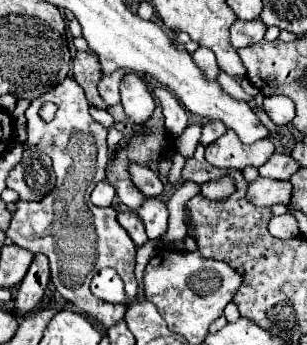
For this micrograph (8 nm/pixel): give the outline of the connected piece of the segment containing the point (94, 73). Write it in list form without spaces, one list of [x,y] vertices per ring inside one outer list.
[[[78,51],[74,61],[72,61],[72,77],[82,85],[86,87],[86,95],[88,95],[88,101],[100,109],[106,109],[106,105],[102,103],[100,95],[98,95],[98,81],[102,77],[100,73],[100,63],[98,63],[98,57],[94,53],[84,53],[84,51]]]

